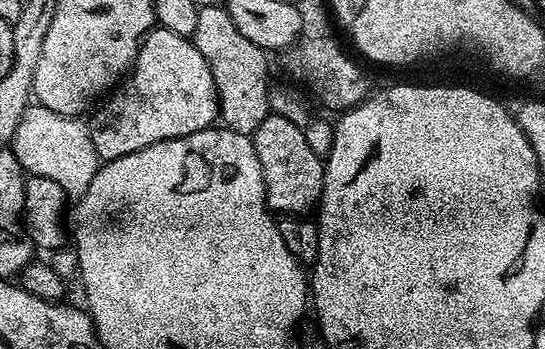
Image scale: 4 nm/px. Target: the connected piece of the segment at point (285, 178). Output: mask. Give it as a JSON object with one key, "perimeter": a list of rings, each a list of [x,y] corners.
{"perimeter":[[[271,112],[264,123],[256,127],[252,140],[264,175],[266,206],[278,215],[306,215],[309,209],[311,212],[322,199],[324,161],[312,151],[312,147],[308,147],[305,128]]]}

